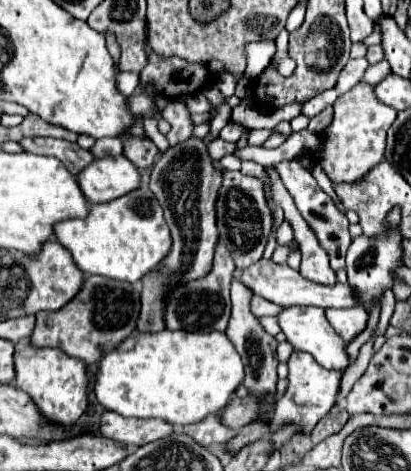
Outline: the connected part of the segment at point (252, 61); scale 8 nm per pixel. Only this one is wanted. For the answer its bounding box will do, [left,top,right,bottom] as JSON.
[245,39,277,79]

